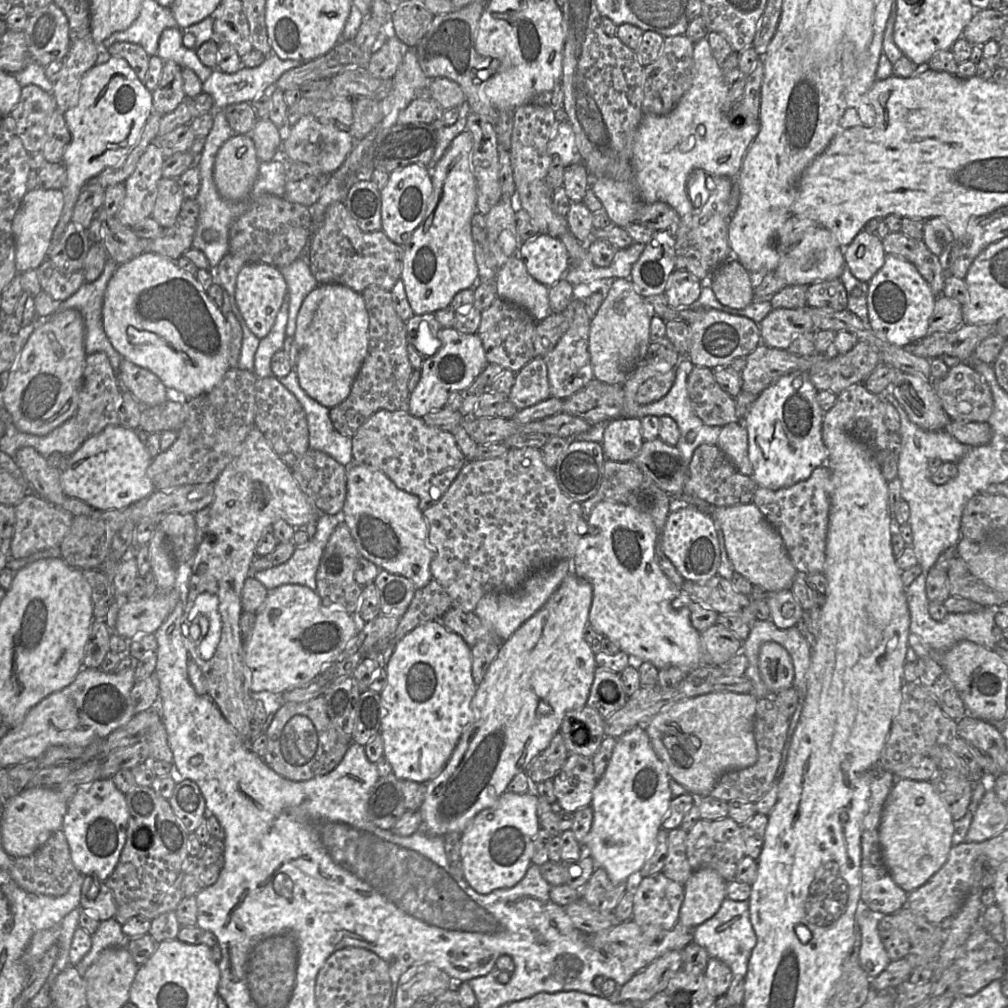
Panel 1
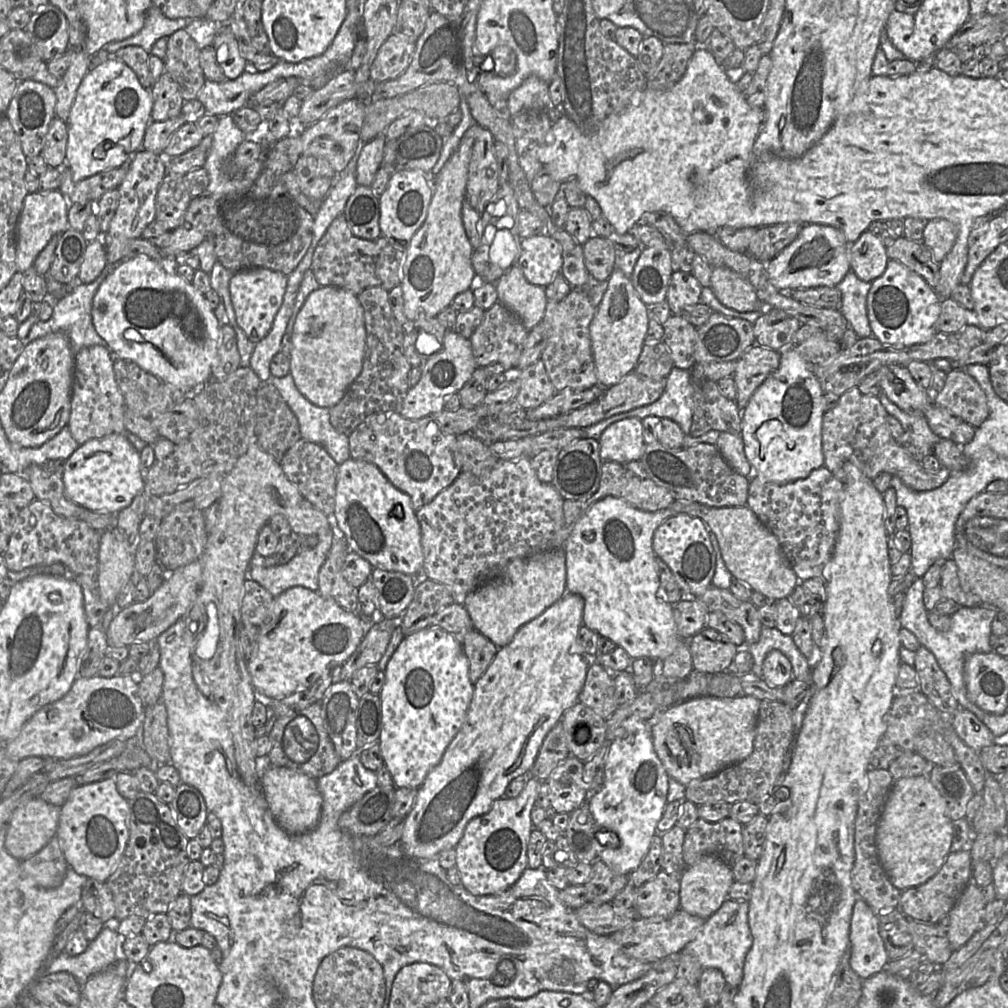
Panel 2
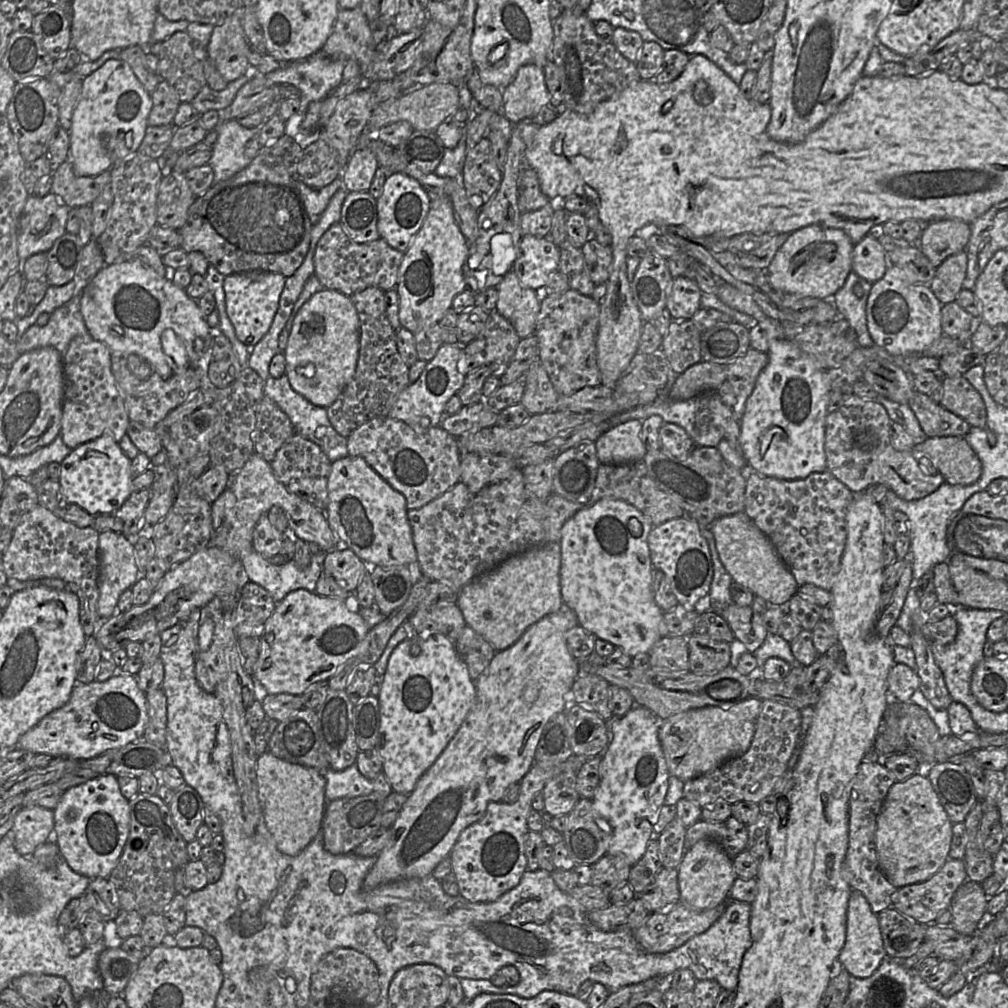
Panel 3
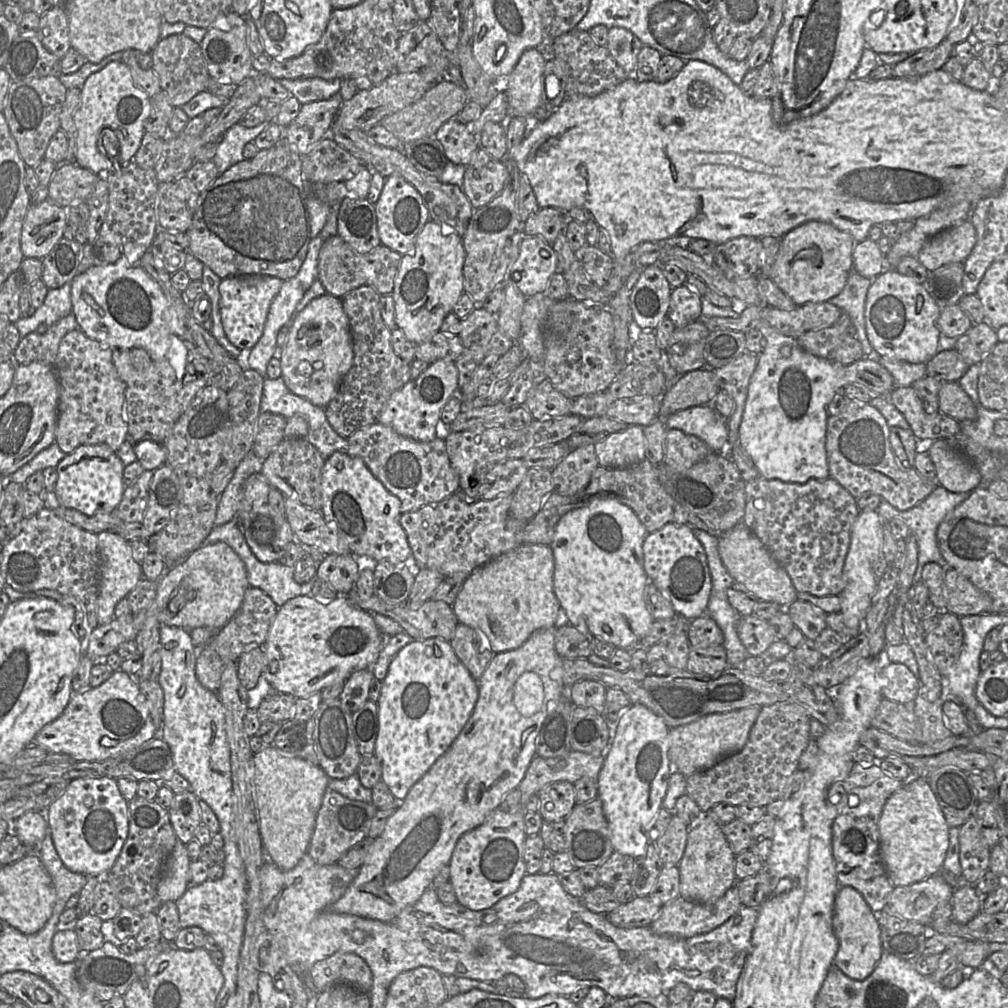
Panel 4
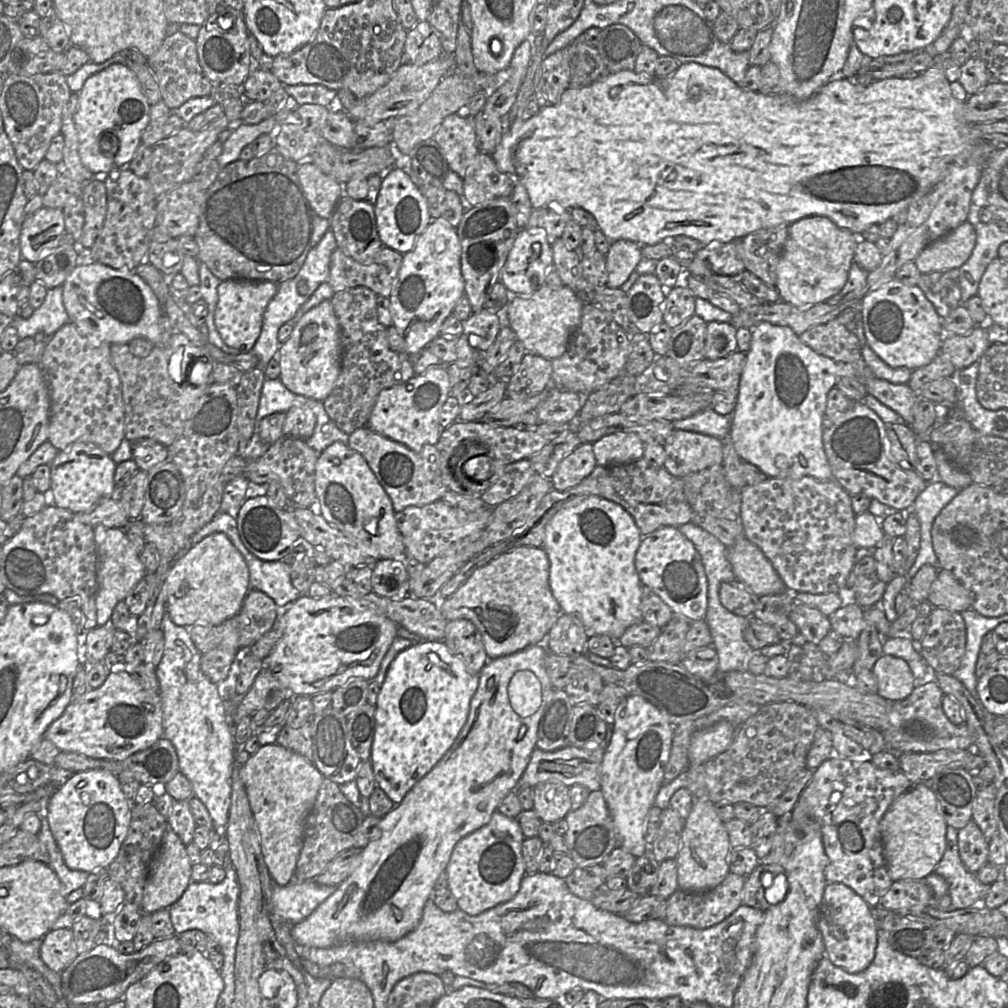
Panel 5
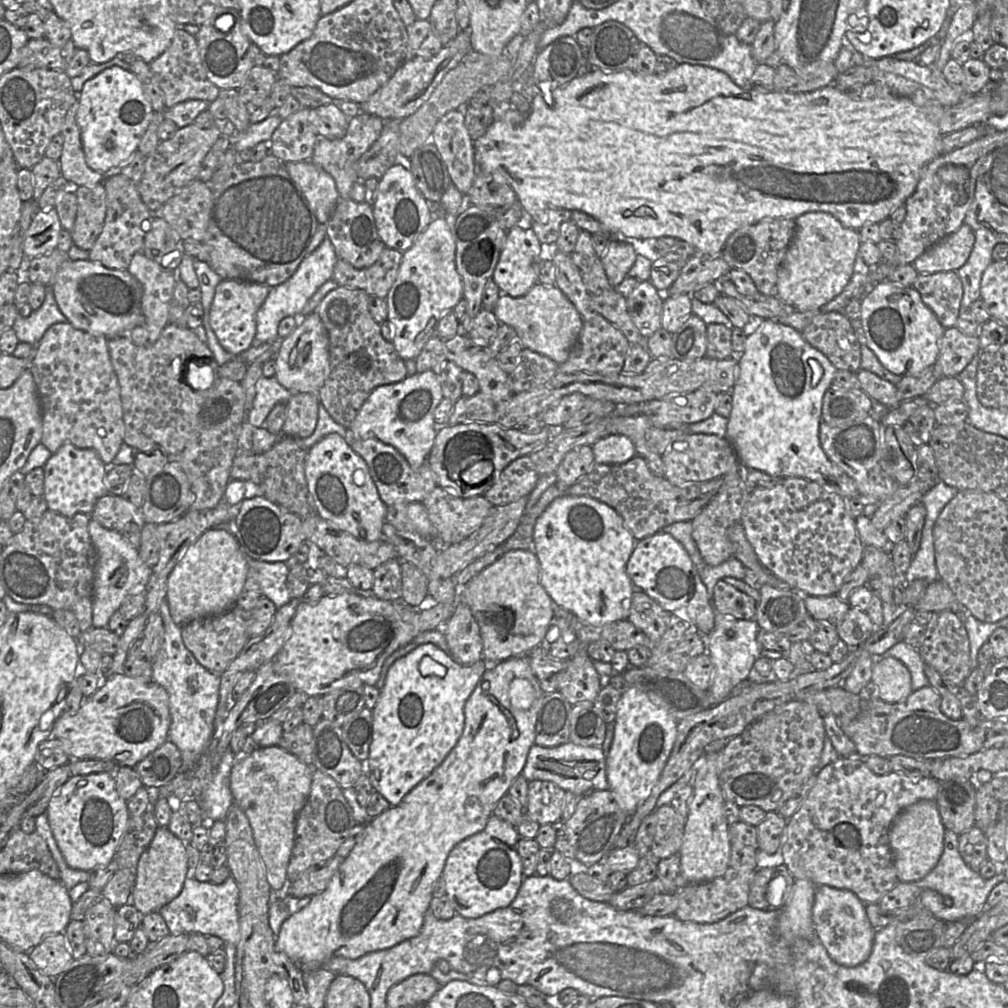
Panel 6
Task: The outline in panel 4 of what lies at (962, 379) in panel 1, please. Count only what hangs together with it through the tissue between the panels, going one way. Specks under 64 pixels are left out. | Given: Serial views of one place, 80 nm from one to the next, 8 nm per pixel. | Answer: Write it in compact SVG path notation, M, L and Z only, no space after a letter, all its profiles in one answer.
M943 382L938 398L939 412L959 422L977 418L973 401L958 382Z

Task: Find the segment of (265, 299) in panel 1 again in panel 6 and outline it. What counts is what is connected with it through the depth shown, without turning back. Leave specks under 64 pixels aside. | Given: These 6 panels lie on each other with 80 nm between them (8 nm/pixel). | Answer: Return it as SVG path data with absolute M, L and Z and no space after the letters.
M222 280L215 290L210 308L210 325L221 346L239 356L252 346L256 334L256 314L264 303L270 287L248 281Z

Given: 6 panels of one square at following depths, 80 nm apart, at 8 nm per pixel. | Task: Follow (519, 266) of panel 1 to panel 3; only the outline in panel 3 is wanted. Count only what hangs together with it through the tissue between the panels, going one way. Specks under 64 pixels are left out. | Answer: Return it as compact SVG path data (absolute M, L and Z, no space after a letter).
M512 270L504 275L502 281L497 286L497 290L498 301L496 309L512 324L518 336L524 339L535 334L536 321L541 308L541 296L543 296L543 291L538 293L535 290L523 287L517 275Z

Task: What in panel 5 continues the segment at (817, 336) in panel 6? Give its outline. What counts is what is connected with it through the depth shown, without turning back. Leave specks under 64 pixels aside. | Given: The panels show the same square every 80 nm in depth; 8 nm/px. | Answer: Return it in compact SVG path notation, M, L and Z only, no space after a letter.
M837 318L811 327L799 338L816 353L836 362L862 361L862 345L857 335L849 331Z

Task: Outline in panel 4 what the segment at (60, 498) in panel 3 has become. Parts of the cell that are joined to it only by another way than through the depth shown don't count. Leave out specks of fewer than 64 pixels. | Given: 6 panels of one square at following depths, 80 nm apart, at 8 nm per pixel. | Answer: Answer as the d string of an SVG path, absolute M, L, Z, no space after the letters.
M54 492L43 493L46 506L52 509L55 514L66 521L95 534L101 531L112 530L120 521L116 515L116 509L108 514L96 514L87 516L77 510L66 508L60 505L55 497Z

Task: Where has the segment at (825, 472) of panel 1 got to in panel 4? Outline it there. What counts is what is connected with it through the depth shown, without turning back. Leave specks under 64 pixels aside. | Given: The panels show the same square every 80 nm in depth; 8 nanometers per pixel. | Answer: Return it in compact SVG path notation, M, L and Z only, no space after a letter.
M763 477L745 482L742 521L784 568L798 592L815 596L841 593L851 528L859 513L856 498L831 477L805 483Z

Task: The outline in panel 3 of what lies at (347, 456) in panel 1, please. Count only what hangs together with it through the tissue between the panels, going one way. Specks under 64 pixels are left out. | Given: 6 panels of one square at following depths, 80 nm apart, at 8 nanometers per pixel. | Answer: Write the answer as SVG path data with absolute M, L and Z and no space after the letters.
M285 374L280 378L270 376L264 381L263 390L264 396L273 400L289 417L294 426L295 433L317 444L332 463L349 456L347 449L348 439L341 436L334 429L328 419L327 409L311 404L303 396L295 392Z

